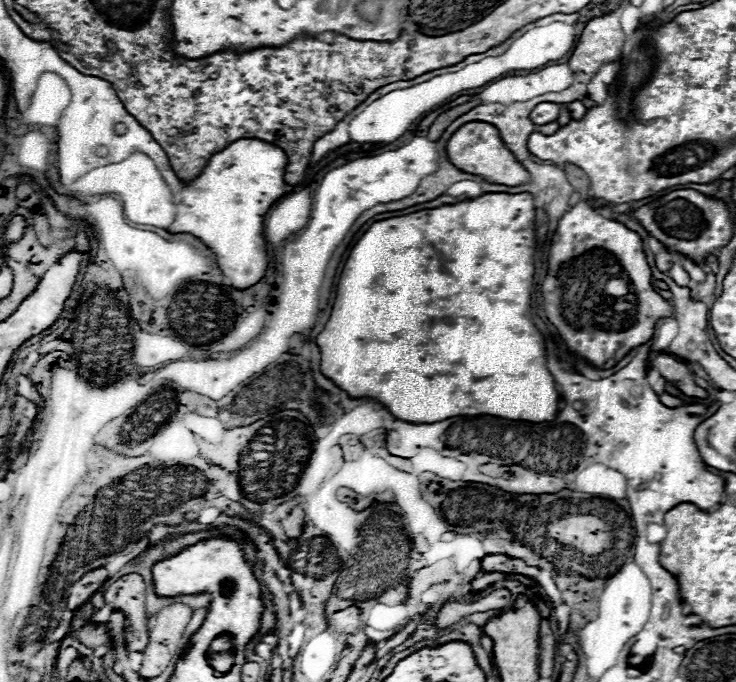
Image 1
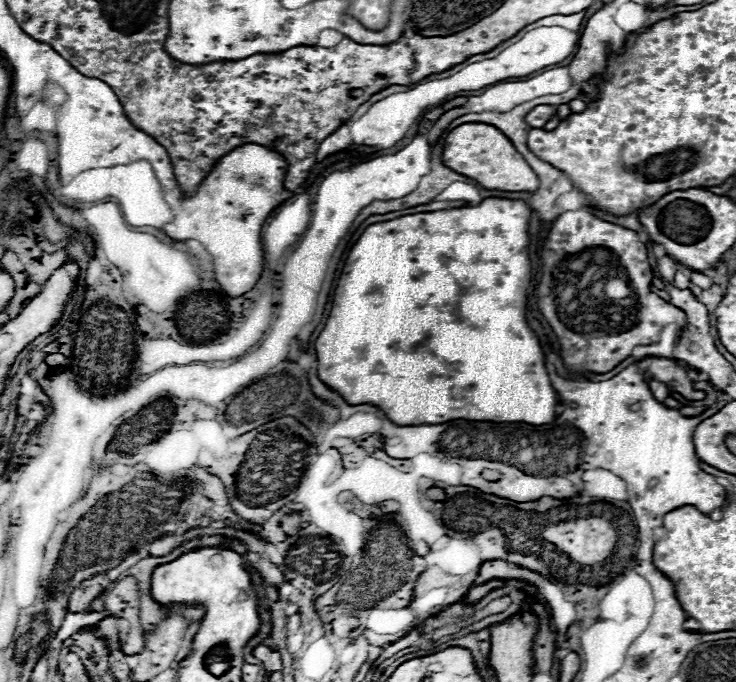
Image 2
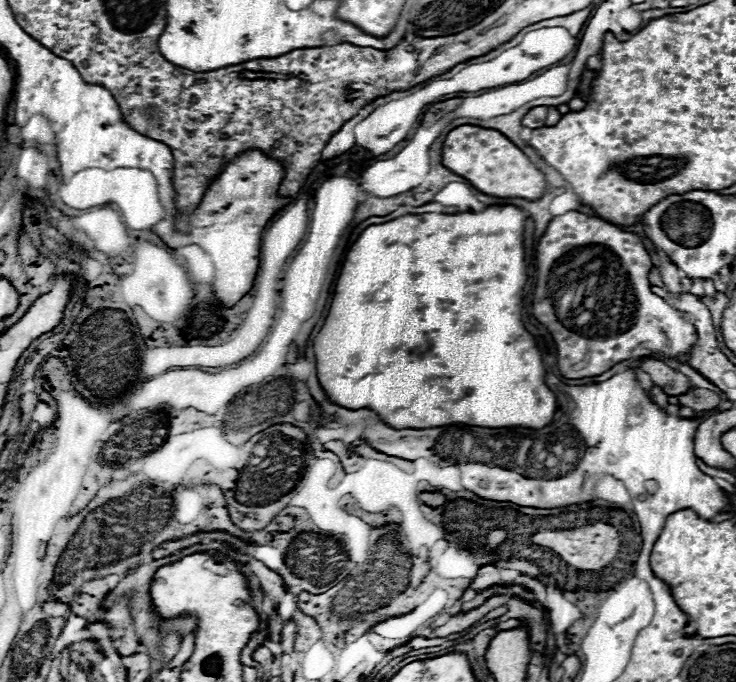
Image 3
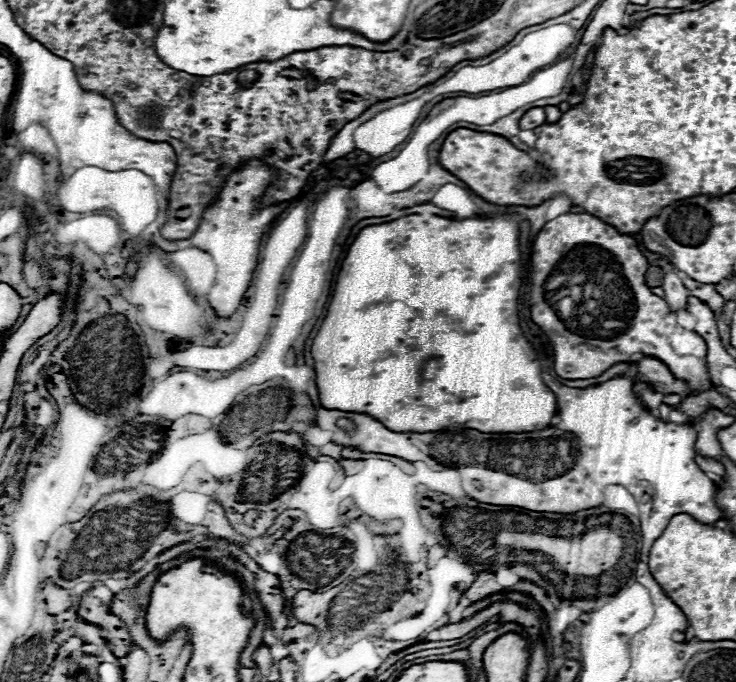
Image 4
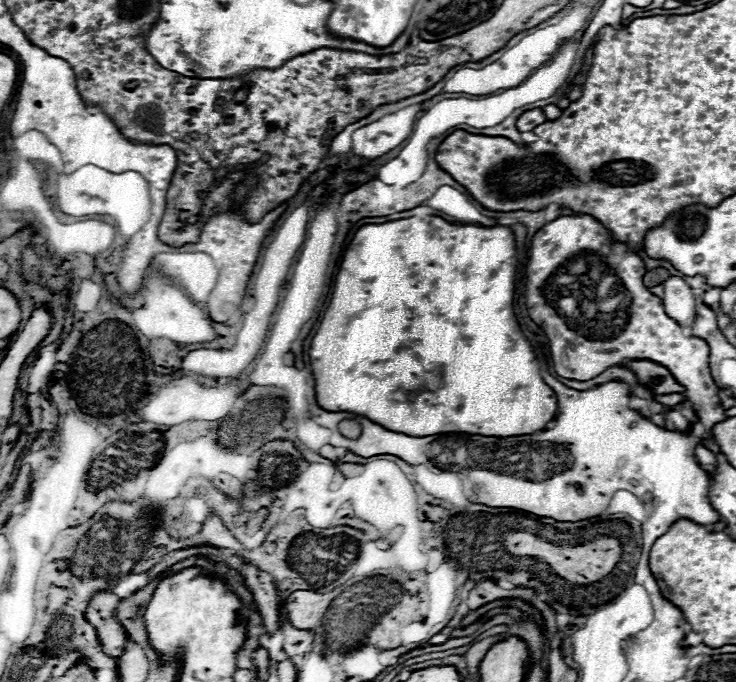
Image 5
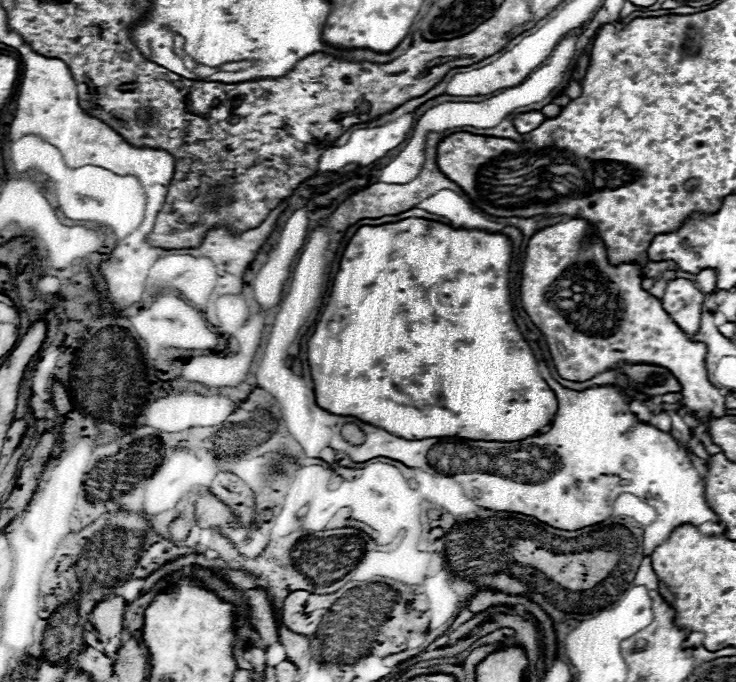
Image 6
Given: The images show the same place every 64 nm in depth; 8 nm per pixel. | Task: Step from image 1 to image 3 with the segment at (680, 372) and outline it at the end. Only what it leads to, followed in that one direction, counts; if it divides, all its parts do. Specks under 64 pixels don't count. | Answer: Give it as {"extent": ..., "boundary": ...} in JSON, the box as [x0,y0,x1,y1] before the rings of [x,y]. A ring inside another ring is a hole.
{"extent":[640,358,690,396],"boundary":[[[644,358],[640,368],[646,374],[650,374],[652,382],[656,386],[660,386],[668,396],[678,396],[678,394],[688,394],[690,392],[690,380],[684,374],[680,374],[678,370],[672,370],[662,360]]]}

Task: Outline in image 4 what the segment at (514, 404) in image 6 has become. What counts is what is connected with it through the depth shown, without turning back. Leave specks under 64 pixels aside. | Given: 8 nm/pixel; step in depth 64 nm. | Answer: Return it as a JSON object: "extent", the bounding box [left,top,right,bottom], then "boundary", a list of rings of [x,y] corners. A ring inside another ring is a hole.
{"extent":[312,214,556,434],"boundary":[[[412,214],[386,224],[362,228],[346,252],[346,258],[336,278],[332,302],[314,338],[312,354],[314,354],[320,404],[328,410],[362,412],[376,418],[390,430],[408,430],[408,432],[438,432],[438,430],[458,426],[458,428],[472,428],[488,434],[510,434],[510,432],[534,432],[546,428],[556,414],[556,396],[542,382],[538,356],[520,330],[518,310],[516,310],[518,288],[520,288],[518,222],[510,220],[510,216],[508,220],[502,216],[448,220],[434,214],[428,216]]]}

